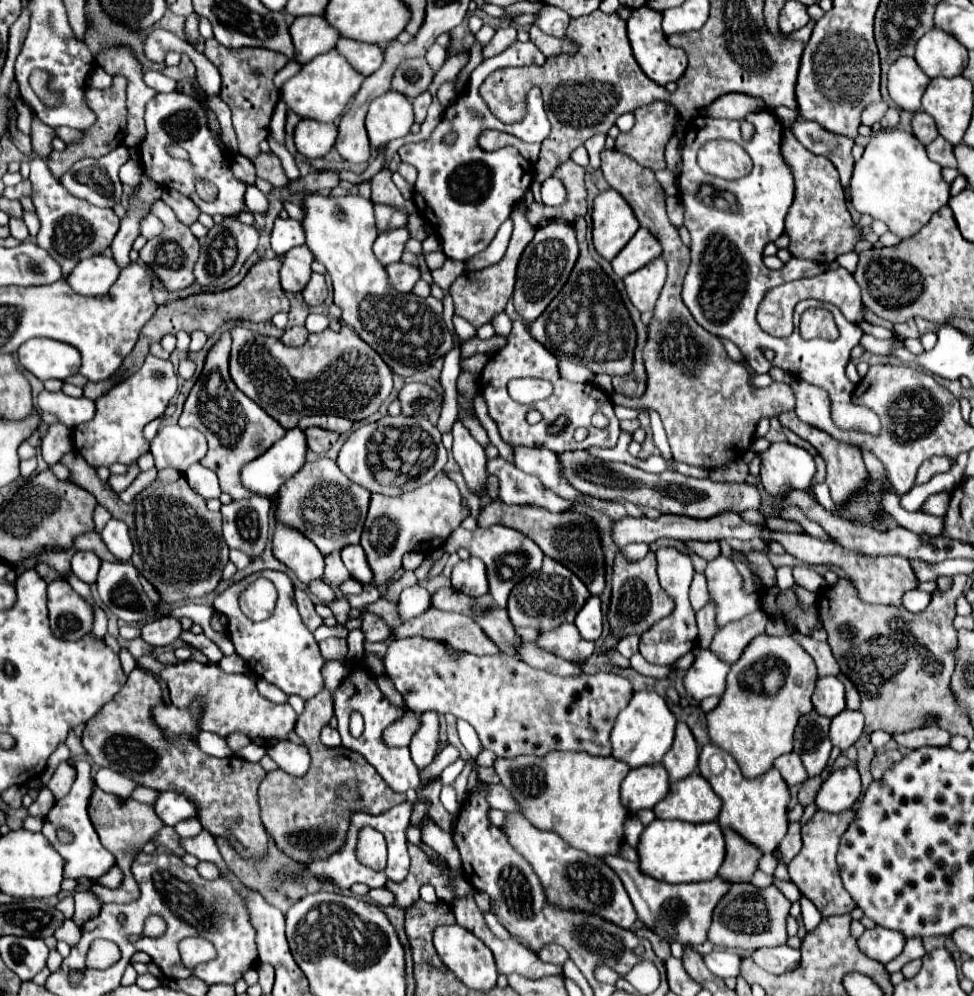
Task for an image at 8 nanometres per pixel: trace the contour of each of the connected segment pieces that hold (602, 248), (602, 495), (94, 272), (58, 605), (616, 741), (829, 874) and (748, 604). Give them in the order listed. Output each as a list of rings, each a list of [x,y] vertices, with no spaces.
[[[609,188],[593,202],[593,244],[605,260],[613,260],[637,232],[639,222],[625,198]]]
[[[567,450],[557,454],[563,476],[567,482],[575,488],[581,490],[583,494],[589,494],[599,500],[615,500],[615,498],[625,498],[633,504],[657,508],[659,512],[667,514],[683,514],[691,518],[713,518],[721,512],[737,512],[741,514],[743,510],[761,510],[761,494],[757,486],[749,482],[713,482],[711,478],[697,480],[683,476],[679,472],[661,472],[661,474],[651,474],[643,472],[635,466],[621,464],[621,462],[605,462],[601,458],[591,456],[587,450]]]
[[[91,256],[81,260],[73,274],[67,276],[67,282],[77,294],[83,296],[103,296],[119,278],[121,268],[111,256]]]
[[[63,580],[49,584],[49,620],[51,630],[61,640],[81,640],[93,630],[93,608],[91,604],[75,594],[75,590]]]
[[[635,692],[629,706],[619,712],[617,722],[611,732],[613,756],[617,760],[627,762],[631,768],[639,768],[645,764],[661,762],[663,754],[673,744],[675,734],[675,716],[669,710],[667,702],[657,692]]]
[[[819,810],[807,824],[803,824],[803,848],[789,864],[791,880],[801,890],[801,894],[817,906],[817,910],[823,916],[847,914],[857,906],[855,900],[849,896],[849,892],[843,888],[839,868],[835,862],[835,856],[839,850],[839,840],[845,834],[845,830],[855,822],[855,818],[857,818],[855,810],[843,810],[843,812],[835,812],[835,814]]]
[[[719,556],[711,560],[705,568],[705,578],[717,609],[716,624],[719,628],[760,609],[757,594],[743,592],[741,576],[729,558]]]

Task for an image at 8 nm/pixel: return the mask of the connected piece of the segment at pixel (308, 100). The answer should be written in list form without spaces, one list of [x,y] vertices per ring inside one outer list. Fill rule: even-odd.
[[[333,48],[325,54],[315,56],[311,62],[303,66],[303,70],[297,76],[287,80],[281,88],[281,100],[291,110],[295,110],[301,118],[311,118],[319,122],[335,122],[345,110],[345,106],[349,104],[349,100],[359,92],[363,80],[365,76],[359,74],[347,62],[347,58],[343,58],[343,54],[339,54],[339,50]]]

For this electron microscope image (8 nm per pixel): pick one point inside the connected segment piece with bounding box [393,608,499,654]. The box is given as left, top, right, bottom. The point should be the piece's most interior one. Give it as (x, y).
(451, 627)

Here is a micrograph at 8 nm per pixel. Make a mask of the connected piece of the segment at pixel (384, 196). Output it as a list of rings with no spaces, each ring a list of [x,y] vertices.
[[[383,168],[381,172],[377,172],[371,178],[371,190],[373,190],[373,194],[371,194],[373,202],[389,202],[391,206],[399,206],[399,210],[407,210],[407,214],[417,212],[415,204],[411,204],[409,200],[405,200],[401,196],[401,192],[397,190],[397,186],[393,184],[389,168]]]

